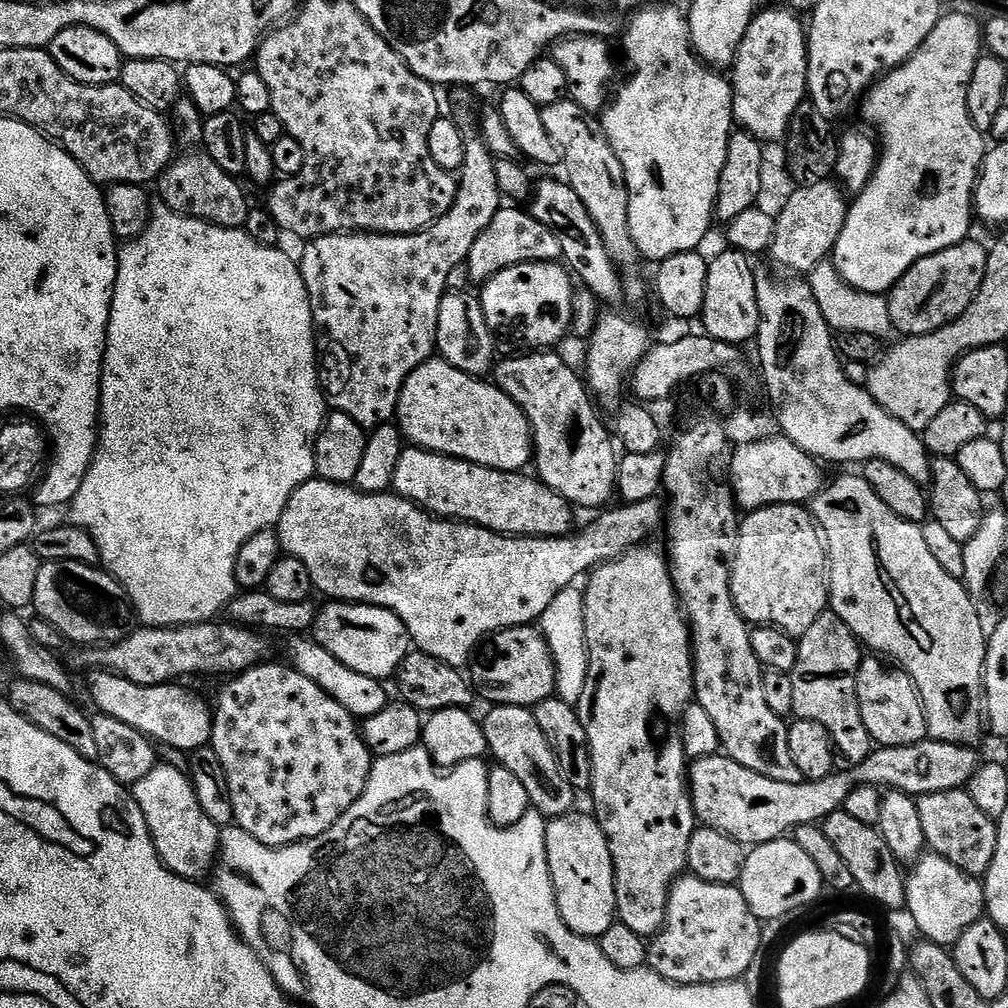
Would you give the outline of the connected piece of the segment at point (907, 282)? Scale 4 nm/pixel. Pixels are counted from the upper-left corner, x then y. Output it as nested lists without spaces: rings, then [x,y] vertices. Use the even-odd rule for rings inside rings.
[[[975,238],[966,239],[946,250],[938,250],[938,254],[930,254],[914,262],[914,266],[910,266],[910,270],[906,270],[906,274],[902,274],[900,281],[887,293],[893,329],[897,333],[900,331],[901,337],[921,336],[942,330],[966,314],[966,306],[974,302],[982,286],[987,265],[988,248],[980,245]]]

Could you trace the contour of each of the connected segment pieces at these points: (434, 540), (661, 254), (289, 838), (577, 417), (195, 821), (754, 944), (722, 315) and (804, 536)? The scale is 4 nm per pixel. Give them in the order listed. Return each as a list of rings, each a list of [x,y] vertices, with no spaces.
[[[313,478],[296,488],[294,494],[288,500],[286,510],[280,515],[278,535],[280,547],[285,553],[302,562],[306,570],[310,570],[312,587],[317,593],[325,592],[328,598],[336,602],[351,602],[354,604],[375,604],[382,608],[388,608],[404,624],[408,631],[411,643],[417,649],[450,666],[463,669],[467,665],[471,655],[485,638],[501,632],[503,628],[518,628],[531,625],[539,621],[540,616],[554,602],[554,598],[562,590],[573,587],[580,575],[591,573],[592,569],[608,564],[612,560],[631,550],[631,548],[643,545],[647,536],[652,536],[656,531],[661,531],[666,520],[666,508],[659,499],[647,500],[646,502],[634,502],[633,504],[621,503],[620,508],[609,507],[599,513],[600,520],[593,522],[589,528],[584,528],[580,533],[566,536],[509,536],[503,532],[491,532],[488,528],[481,528],[479,524],[457,522],[451,518],[433,518],[418,504],[410,500],[404,500],[401,496],[387,492],[361,492],[347,484],[331,484],[319,478]]]
[[[668,4],[641,7],[627,21],[623,40],[632,73],[617,92],[615,89],[599,121],[626,174],[630,238],[645,261],[659,262],[674,254],[697,251],[714,225],[718,182],[722,166],[726,166],[728,137],[734,131],[732,82],[697,56],[687,15]]]
[[[261,662],[254,668],[248,668],[245,672],[233,675],[229,679],[232,681],[221,690],[216,704],[214,700],[210,746],[214,750],[214,754],[218,754],[218,762],[222,762],[222,770],[226,770],[226,782],[230,790],[232,818],[235,827],[246,830],[246,834],[258,838],[258,842],[262,842],[266,846],[284,848],[287,844],[299,844],[302,840],[318,838],[318,834],[326,834],[326,830],[330,830],[330,826],[334,826],[334,822],[338,822],[338,818],[342,818],[342,814],[346,814],[346,810],[350,810],[350,806],[354,806],[354,802],[358,802],[362,790],[366,790],[366,782],[370,778],[374,757],[372,751],[364,744],[362,728],[356,717],[351,716],[341,704],[334,702],[334,698],[330,698],[326,694],[326,690],[322,690],[317,684],[310,682],[310,678],[306,678],[287,663],[284,663],[285,665],[268,663]]]
[[[540,350],[529,353],[530,356],[501,359],[494,368],[494,383],[522,409],[532,427],[534,472],[538,479],[569,505],[600,510],[611,496],[617,495],[618,452],[612,449],[614,440],[609,425],[607,428],[596,417],[597,405],[581,373],[579,376],[556,354]]]
[[[163,762],[157,763],[156,768],[150,770],[146,778],[142,778],[142,782],[131,785],[130,791],[142,810],[142,818],[146,818],[148,833],[165,866],[187,880],[199,881],[204,878],[200,876],[206,875],[207,872],[209,875],[213,871],[220,850],[222,828],[221,825],[210,822],[210,818],[206,818],[206,810],[198,806],[198,796],[194,794],[192,780],[188,777],[187,771]]]
[[[685,874],[673,884],[668,895],[664,926],[651,937],[647,967],[675,984],[730,984],[744,978],[760,952],[762,921],[736,886],[718,886],[702,882],[702,878]]]
[[[727,250],[714,255],[708,261],[708,273],[706,274],[706,302],[702,306],[699,319],[704,320],[703,331],[707,335],[721,340],[727,344],[744,346],[744,343],[755,341],[756,333],[760,330],[760,307],[758,306],[758,294],[756,293],[757,269],[752,268],[749,253]]]
[[[769,504],[763,508],[757,508],[755,510],[749,511],[749,516],[746,515],[741,519],[740,526],[738,529],[738,535],[736,538],[736,550],[730,561],[730,567],[732,569],[732,597],[736,603],[736,608],[744,615],[745,620],[748,621],[749,625],[752,626],[771,626],[773,628],[780,628],[783,632],[789,634],[803,634],[806,630],[810,630],[810,626],[814,626],[814,622],[819,616],[825,615],[826,609],[829,607],[830,601],[828,599],[828,565],[826,563],[826,545],[822,539],[821,533],[818,531],[816,522],[812,518],[811,511],[807,507],[798,504]]]

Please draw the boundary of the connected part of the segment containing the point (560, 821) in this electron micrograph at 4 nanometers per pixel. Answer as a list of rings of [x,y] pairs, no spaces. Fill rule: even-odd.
[[[573,810],[565,816],[554,816],[548,820],[546,858],[562,922],[566,922],[574,934],[598,938],[618,923],[614,866],[602,826],[595,815],[588,813],[587,816],[580,811]]]

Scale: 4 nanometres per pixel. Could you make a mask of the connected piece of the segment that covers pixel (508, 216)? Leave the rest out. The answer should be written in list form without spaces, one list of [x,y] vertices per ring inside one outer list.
[[[520,206],[501,207],[498,214],[494,214],[494,222],[478,234],[474,246],[470,246],[470,254],[466,261],[469,281],[473,285],[483,286],[494,274],[506,270],[515,264],[528,264],[531,260],[551,260],[553,262],[561,259],[558,238],[542,222],[532,217],[531,211],[524,212]]]

